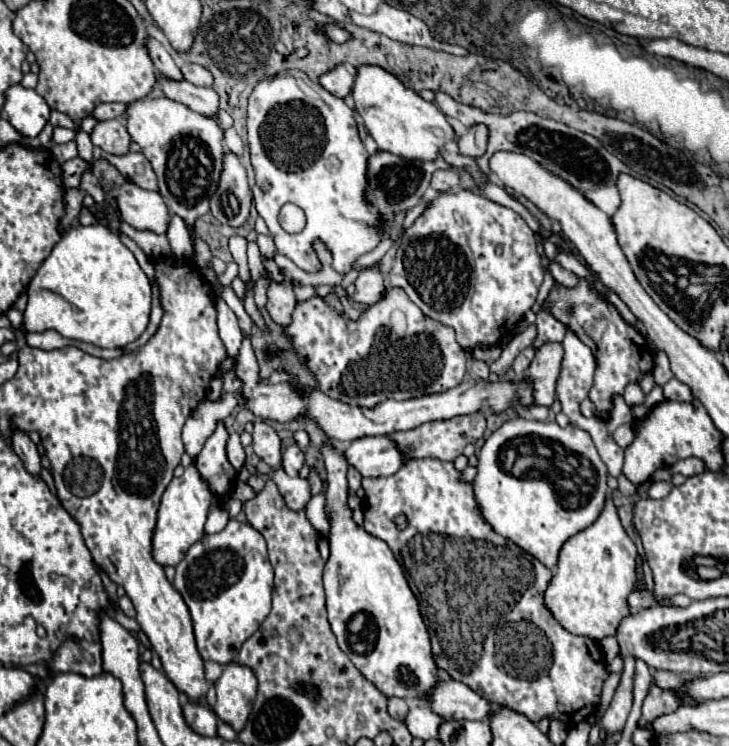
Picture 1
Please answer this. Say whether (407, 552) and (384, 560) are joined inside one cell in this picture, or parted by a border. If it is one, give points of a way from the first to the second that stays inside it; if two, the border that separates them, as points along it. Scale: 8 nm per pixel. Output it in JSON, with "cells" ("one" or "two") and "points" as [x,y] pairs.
{"cells":"two","points":[[363,526],[367,533],[385,541],[400,564],[402,564],[410,588],[419,600],[421,615],[424,617],[428,630]]}

